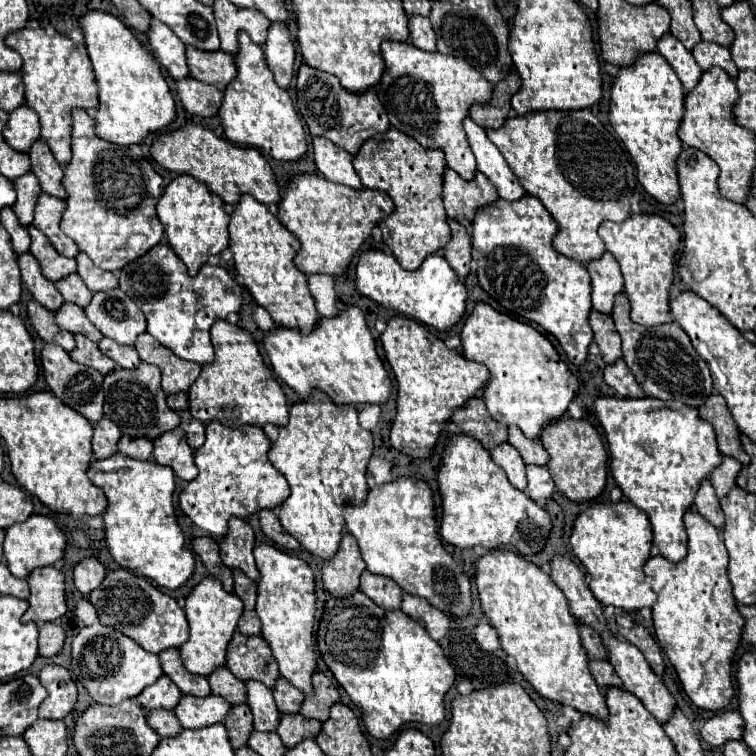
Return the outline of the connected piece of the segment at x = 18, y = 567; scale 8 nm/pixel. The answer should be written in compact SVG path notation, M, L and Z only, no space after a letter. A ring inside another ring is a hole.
M33 513L29 519L25 519L17 525L11 525L5 531L5 541L3 541L5 563L7 563L9 571L13 573L13 577L19 577L19 579L25 579L37 567L53 565L57 559L63 557L63 549L65 549L65 535L55 525L55 521L47 515Z

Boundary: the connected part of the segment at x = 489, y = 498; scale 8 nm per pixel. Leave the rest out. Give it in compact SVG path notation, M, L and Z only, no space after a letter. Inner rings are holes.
M447 437L437 471L437 483L443 507L439 523L439 535L443 541L459 549L469 549L475 545L485 549L511 545L521 555L533 555L543 549L551 531L551 519L547 511L523 491L515 489L507 475L491 461L489 451L473 441L473 437Z

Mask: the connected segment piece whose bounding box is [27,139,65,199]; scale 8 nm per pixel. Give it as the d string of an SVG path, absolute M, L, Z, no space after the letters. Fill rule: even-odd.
M37 139L31 149L29 149L29 159L31 159L31 173L39 179L39 185L45 193L63 199L65 189L61 185L63 179L63 167L53 159L49 147L45 141Z

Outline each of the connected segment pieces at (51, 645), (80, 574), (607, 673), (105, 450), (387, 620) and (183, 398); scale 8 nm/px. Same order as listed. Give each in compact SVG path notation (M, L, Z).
M45 623L39 627L39 655L53 657L65 641L65 631L57 623Z
M83 559L75 565L73 571L73 581L77 591L81 591L83 595L89 595L93 589L97 589L101 585L105 577L105 567L97 561L97 559Z
M589 659L589 671L591 671L591 675L595 677L595 681L597 681L597 685L601 689L611 687L611 685L621 687L621 679L619 679L619 675L615 673L615 669L613 669L613 665L609 661L593 661L593 659Z
M101 417L101 421L97 421L97 425L93 425L93 455L95 459L105 459L109 455L113 455L117 451L117 441L121 437L119 427L109 421L109 417Z
M361 589L353 591L347 597L329 597L323 607L323 615L317 629L317 647L319 653L349 695L349 699L359 707L361 721L377 739L387 739L405 723L427 723L439 725L445 719L445 693L455 681L455 671L445 657L443 649L435 639L429 637L425 627L405 615L401 609L385 611L375 605Z
M185 393L167 395L167 405L175 411L187 411L187 395Z

